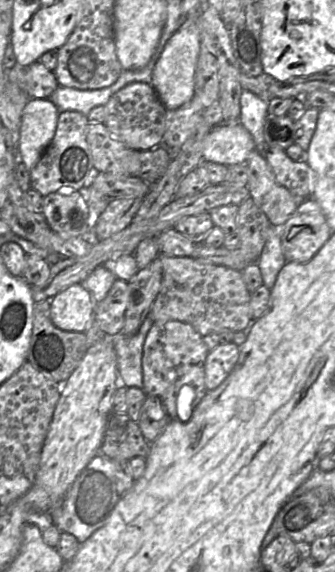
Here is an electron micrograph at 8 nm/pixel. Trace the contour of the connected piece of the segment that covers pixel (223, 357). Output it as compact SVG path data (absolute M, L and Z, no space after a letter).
M234 342L219 344L209 351L204 364L206 389L216 389L231 373L239 358L239 346Z

